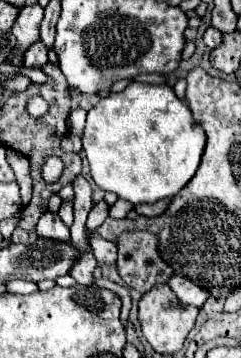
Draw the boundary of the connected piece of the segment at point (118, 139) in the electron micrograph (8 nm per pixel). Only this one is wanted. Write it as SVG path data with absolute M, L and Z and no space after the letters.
M131 82L123 92L111 92L87 112L83 150L91 166L91 176L101 190L115 192L133 204L153 204L161 198L173 198L193 178L205 150L205 132L171 86Z

